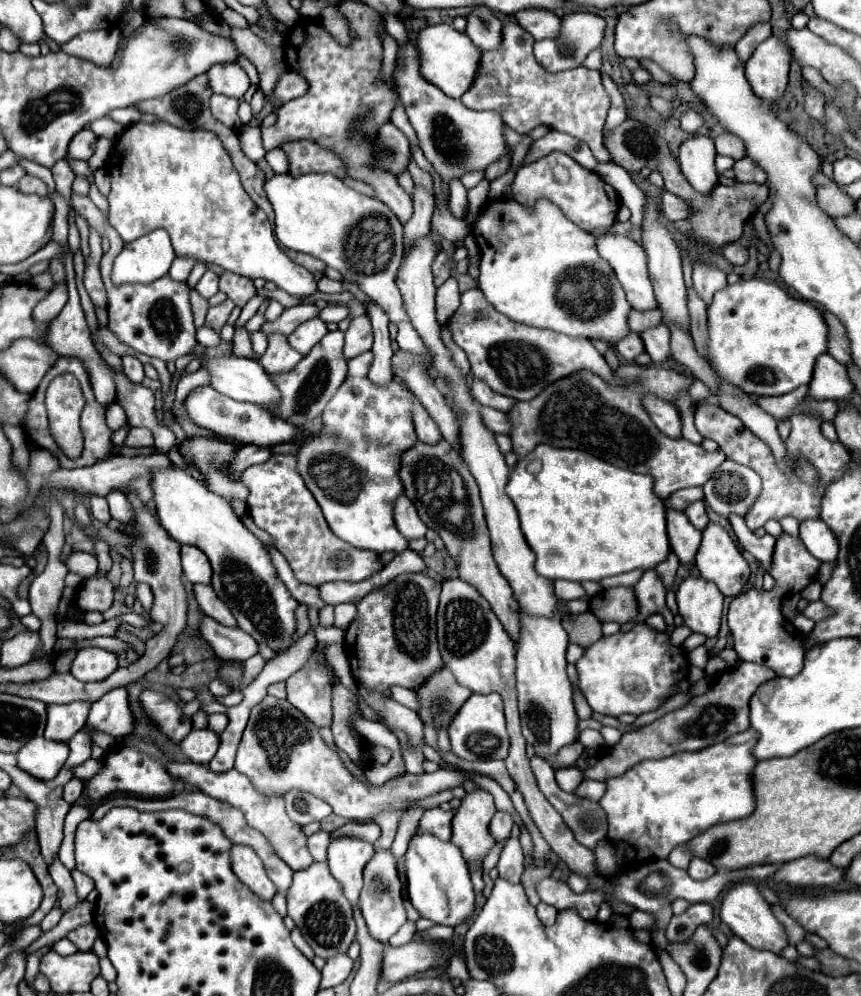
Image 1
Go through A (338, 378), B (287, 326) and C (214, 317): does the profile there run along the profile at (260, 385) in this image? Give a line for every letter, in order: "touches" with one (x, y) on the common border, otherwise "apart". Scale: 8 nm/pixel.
A: touches (279, 390)
B: apart
C: apart

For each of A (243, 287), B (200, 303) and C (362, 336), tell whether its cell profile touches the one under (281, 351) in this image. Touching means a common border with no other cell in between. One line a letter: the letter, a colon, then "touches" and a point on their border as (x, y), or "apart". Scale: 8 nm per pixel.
A: apart
B: apart
C: apart

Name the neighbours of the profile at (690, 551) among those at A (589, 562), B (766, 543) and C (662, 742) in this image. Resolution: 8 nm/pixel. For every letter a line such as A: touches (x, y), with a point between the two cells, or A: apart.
A: touches (666, 530)
B: apart
C: apart

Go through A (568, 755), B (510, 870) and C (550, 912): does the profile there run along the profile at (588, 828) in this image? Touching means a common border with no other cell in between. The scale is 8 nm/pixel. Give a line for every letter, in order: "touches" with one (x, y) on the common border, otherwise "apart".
A: touches (550, 763)
B: apart
C: apart

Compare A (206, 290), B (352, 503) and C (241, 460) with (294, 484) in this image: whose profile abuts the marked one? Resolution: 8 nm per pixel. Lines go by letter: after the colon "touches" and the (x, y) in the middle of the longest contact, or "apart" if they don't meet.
A: apart
B: touches (323, 515)
C: touches (256, 464)

